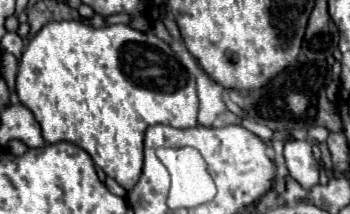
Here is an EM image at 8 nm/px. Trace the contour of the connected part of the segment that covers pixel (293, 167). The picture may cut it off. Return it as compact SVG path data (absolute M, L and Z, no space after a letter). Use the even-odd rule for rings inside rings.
M288 140L284 144L284 160L290 176L304 188L318 184L318 164L312 154L312 146L306 140Z

